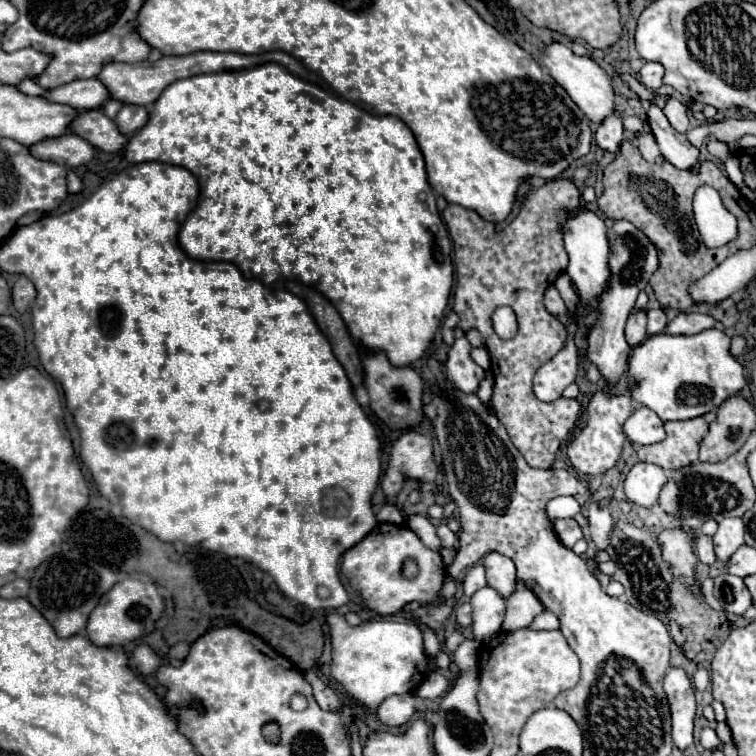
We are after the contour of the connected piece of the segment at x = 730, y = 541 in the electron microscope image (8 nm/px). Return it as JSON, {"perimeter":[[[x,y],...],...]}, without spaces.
{"perimeter":[[[739,517],[719,521],[719,529],[713,535],[713,541],[717,559],[727,563],[731,555],[743,545],[743,521]]]}

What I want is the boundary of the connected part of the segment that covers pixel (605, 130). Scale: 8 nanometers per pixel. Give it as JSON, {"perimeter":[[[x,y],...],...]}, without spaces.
{"perimeter":[[[613,111],[613,115],[609,115],[607,119],[603,119],[603,123],[599,125],[599,129],[595,131],[595,141],[601,149],[615,153],[621,145],[621,141],[625,138],[625,129],[623,119],[621,119],[621,111]]]}

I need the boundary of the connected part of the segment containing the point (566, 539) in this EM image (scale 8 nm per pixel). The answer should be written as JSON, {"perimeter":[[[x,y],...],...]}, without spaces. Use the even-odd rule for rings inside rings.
{"perimeter":[[[555,519],[553,529],[557,531],[563,545],[569,547],[569,549],[583,537],[583,531],[581,531],[581,527],[579,527],[579,523],[575,519]]]}

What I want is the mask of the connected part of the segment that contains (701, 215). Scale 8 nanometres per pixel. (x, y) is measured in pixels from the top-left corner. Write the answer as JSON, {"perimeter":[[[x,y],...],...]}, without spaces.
{"perimeter":[[[713,187],[697,189],[693,211],[701,239],[707,247],[721,247],[735,239],[737,219],[723,207],[721,197]]]}

